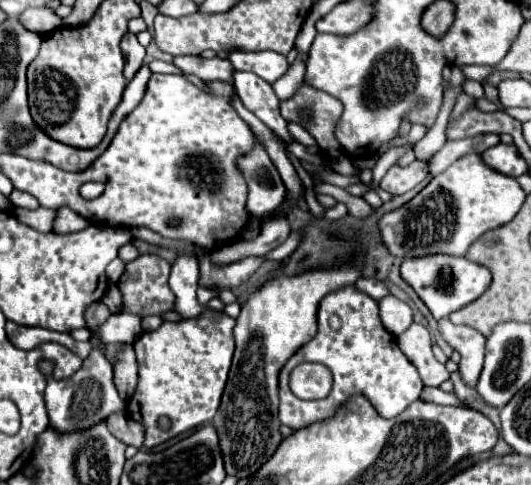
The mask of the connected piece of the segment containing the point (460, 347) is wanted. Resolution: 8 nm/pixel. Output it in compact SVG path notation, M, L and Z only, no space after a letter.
M439 319L439 331L443 339L461 355L459 373L463 381L467 385L475 385L483 367L485 337L467 325L453 325L449 319Z

